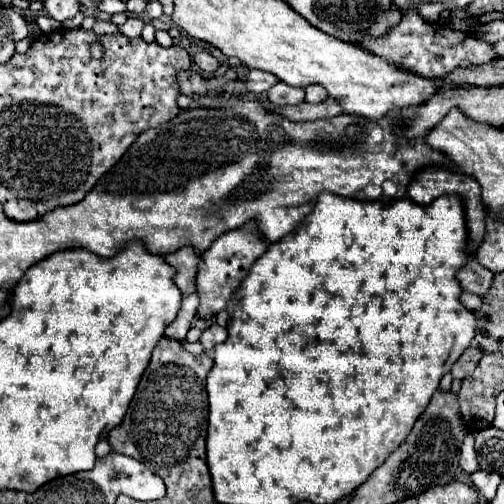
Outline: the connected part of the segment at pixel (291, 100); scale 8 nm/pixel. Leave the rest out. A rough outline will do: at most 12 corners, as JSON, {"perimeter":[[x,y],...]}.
{"perimeter":[[284,82],[274,84],[266,94],[274,106],[304,102],[304,90]]}

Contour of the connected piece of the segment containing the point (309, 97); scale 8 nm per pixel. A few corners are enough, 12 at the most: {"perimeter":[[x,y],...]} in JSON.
{"perimeter":[[320,84],[306,88],[306,102],[318,104],[328,98]]}

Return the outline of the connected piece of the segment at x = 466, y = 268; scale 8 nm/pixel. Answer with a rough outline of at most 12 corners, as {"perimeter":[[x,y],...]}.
{"perimeter":[[470,258],[458,272],[460,288],[478,296],[488,292],[494,274]]}

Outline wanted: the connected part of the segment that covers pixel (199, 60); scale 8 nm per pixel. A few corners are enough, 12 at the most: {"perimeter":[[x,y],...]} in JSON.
{"perimeter":[[196,52],[192,56],[200,70],[214,74],[220,68],[212,54]]}

